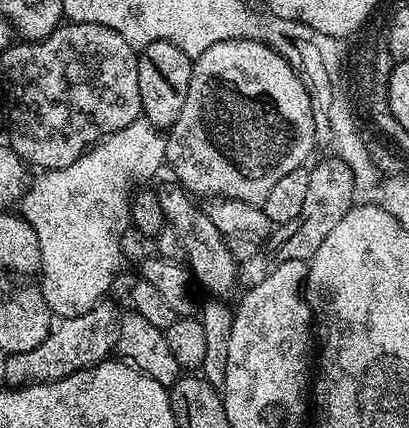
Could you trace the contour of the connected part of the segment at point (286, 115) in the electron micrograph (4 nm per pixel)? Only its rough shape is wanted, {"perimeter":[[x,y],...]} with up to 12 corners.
{"perimeter":[[229,39],[193,60],[166,163],[257,204],[316,150],[303,76]]}

